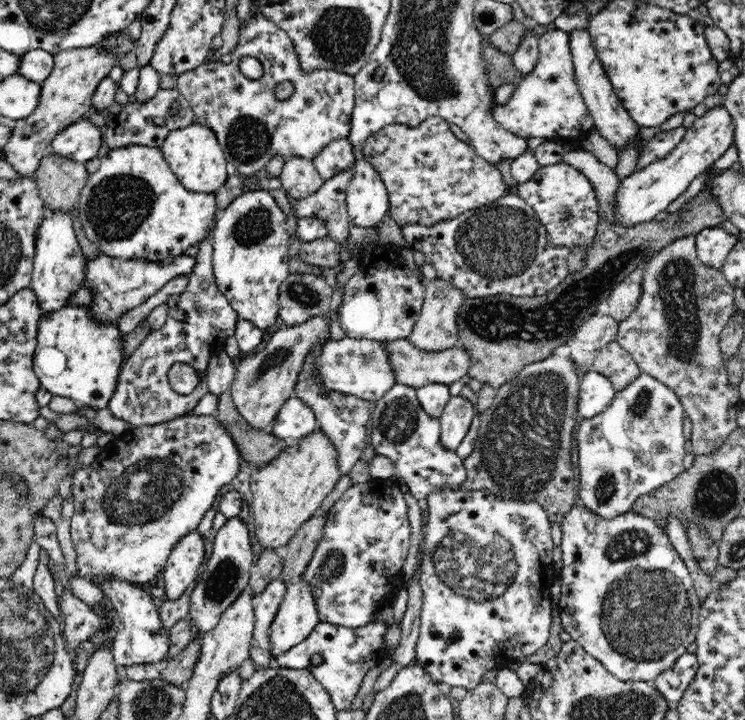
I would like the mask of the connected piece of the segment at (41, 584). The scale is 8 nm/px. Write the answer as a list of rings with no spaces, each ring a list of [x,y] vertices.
[[[40,547],[39,561],[33,580],[33,590],[43,602],[45,609],[57,618],[60,616],[60,605],[57,604],[55,594],[56,584],[51,571],[48,551]]]

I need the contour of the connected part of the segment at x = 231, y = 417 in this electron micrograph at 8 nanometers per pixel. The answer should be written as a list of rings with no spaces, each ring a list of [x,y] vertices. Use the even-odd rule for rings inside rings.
[[[229,390],[217,398],[215,419],[230,435],[242,458],[248,463],[261,467],[288,446],[288,441],[279,440],[273,434],[262,434],[247,426],[239,416]]]

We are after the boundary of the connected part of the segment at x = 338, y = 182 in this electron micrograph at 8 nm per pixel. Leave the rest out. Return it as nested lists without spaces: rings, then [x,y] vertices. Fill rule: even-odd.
[[[356,163],[324,180],[318,190],[299,200],[295,211],[298,218],[312,215],[320,218],[328,226],[328,236],[336,238],[342,247],[352,226],[347,213],[346,188],[355,168]]]

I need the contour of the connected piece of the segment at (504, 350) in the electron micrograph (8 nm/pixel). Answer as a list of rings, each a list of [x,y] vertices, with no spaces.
[[[705,185],[674,213],[668,213],[662,222],[652,221],[633,228],[616,227],[600,210],[596,236],[582,257],[584,268],[569,272],[552,290],[531,297],[494,295],[465,299],[457,323],[459,344],[472,355],[468,374],[483,385],[500,388],[525,367],[546,360],[558,346],[566,344],[577,328],[596,312],[598,304],[644,260],[656,256],[674,240],[696,236],[706,228],[721,227],[726,220],[726,213],[710,185]]]

